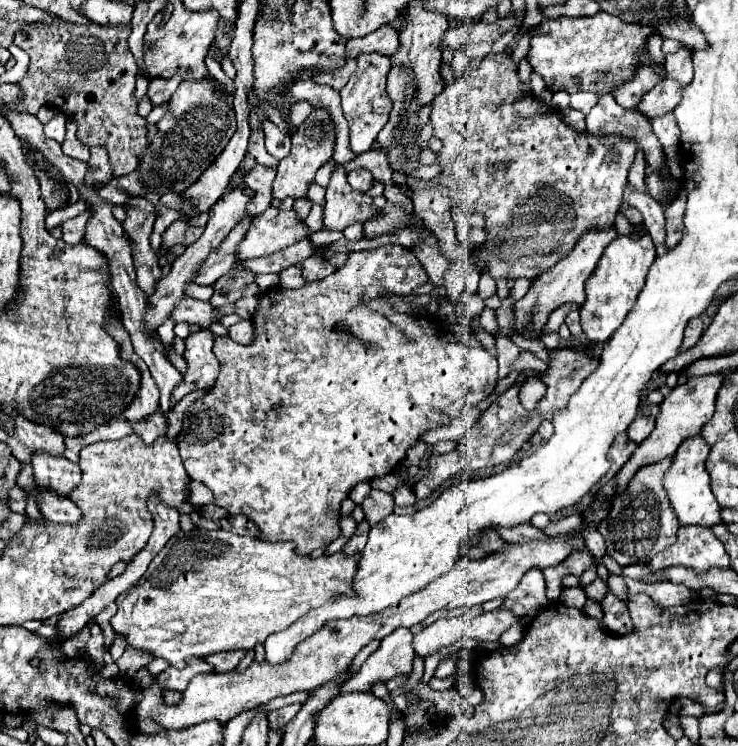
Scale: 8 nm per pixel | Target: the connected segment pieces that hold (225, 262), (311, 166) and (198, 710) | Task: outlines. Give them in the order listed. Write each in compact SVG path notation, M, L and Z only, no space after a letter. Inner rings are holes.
M245 216L243 222L231 230L229 238L225 238L225 242L221 242L221 246L213 250L213 254L209 254L205 266L201 266L201 274L197 274L197 284L213 286L217 278L233 268L233 264L237 262L237 246L241 244L241 238L245 238L245 232L251 228L251 224L253 216Z
M315 108L293 134L291 154L279 162L277 176L273 182L273 196L279 200L287 196L303 198L307 194L307 186L313 180L315 172L333 156L333 146L335 146L335 124L325 108Z
M565 534L559 538L553 538L553 542L529 542L529 544L509 544L509 548L503 554L489 554L483 560L471 560L469 556L459 558L457 566L437 582L431 582L425 586L425 590L419 590L417 594L411 594L411 598L403 598L397 606L389 606L381 612L373 612L367 616L351 616L345 620L333 620L327 622L321 630L317 630L311 638L301 642L297 650L293 652L293 658L289 662L283 662L281 666L269 666L267 662L253 662L247 670L231 670L231 672L209 672L195 676L187 690L183 692L183 700L175 706L159 706L153 710L153 720L161 724L167 730L181 730L189 728L193 724L205 722L209 718L217 718L219 722L229 722L233 716L237 716L243 710L255 708L259 704L265 704L277 696L287 696L303 690L315 690L333 678L337 674L345 672L349 664L353 662L355 654L367 646L371 640L383 640L399 626L417 626L421 624L429 614L437 610L453 610L459 606L479 606L487 600L507 596L511 590L517 588L523 574L531 568L545 570L547 566L557 566L557 562L565 560L567 554L573 554L575 550L569 548L565 538L581 536L577 534Z

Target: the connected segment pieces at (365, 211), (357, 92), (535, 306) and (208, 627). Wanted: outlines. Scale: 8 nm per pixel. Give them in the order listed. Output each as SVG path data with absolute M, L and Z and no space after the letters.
M337 166L327 186L323 228L343 232L349 224L363 224L367 218L375 214L377 206L373 204L373 200L363 192L355 192L347 182L343 166Z
M361 52L357 56L357 70L351 74L349 82L341 88L341 106L343 106L343 114L349 122L349 130L351 130L351 152L367 152L371 148L371 144L375 142L377 134L381 132L381 128L387 124L389 120L389 110L391 110L391 102L385 90L385 80L387 80L387 72L391 68L391 58L379 52Z
M591 228L587 230L577 244L573 246L573 250L569 254L565 254L553 268L549 268L547 272L543 272L537 282L533 282L533 288L515 302L515 328L519 330L521 326L525 326L525 322L533 322L539 330L541 326L547 322L549 314L559 308L561 304L573 302L573 304L583 304L585 302L585 282L589 280L589 276L595 272L599 258L603 256L605 248L611 244L611 240L617 236L615 228L607 228L607 230L599 230L599 228Z
M193 528L191 532L179 532L179 534L175 534L167 542L165 550L161 550L161 554L157 554L157 558L153 558L153 562L149 564L149 570L141 576L141 582L137 582L137 586L133 586L133 590L129 590L127 594L121 594L121 598L117 598L117 608L119 610L111 618L111 626L113 626L115 632L121 632L127 638L127 644L131 648L137 648L137 650L143 650L143 652L151 652L155 658L169 660L171 666L185 668L187 666L187 658L191 658L191 656L207 658L211 654L225 652L225 650L251 650L257 644L263 644L269 634L279 632L279 630L287 630L289 626L293 626L309 610L313 610L317 606L331 604L339 596L355 596L353 578L357 574L357 560L359 560L359 552L357 554L351 554L351 556L347 556L345 552L337 552L333 556L311 558L311 556L297 554L293 542L267 542L267 540L255 540L255 538L237 536L237 534L225 532L225 530L213 530L213 532L209 532L209 530L203 530L203 528Z

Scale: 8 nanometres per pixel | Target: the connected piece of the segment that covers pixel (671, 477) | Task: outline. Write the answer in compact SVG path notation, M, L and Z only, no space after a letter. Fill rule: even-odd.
M701 435L687 438L679 446L673 466L665 474L665 488L681 526L697 524L697 526L711 528L713 524L721 522L721 508L717 506L717 500L713 498L713 492L709 486L709 474L705 470L705 460L709 456L709 450L711 446L705 442L705 438L701 438Z

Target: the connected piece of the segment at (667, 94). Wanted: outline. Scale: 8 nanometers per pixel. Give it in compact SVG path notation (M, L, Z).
M663 78L653 90L645 94L645 98L637 104L637 110L643 112L647 118L665 114L681 102L683 90L685 88L675 78Z

